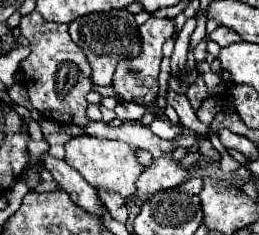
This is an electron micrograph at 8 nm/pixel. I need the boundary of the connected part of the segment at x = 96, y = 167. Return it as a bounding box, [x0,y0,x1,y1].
[65,136,143,198]

